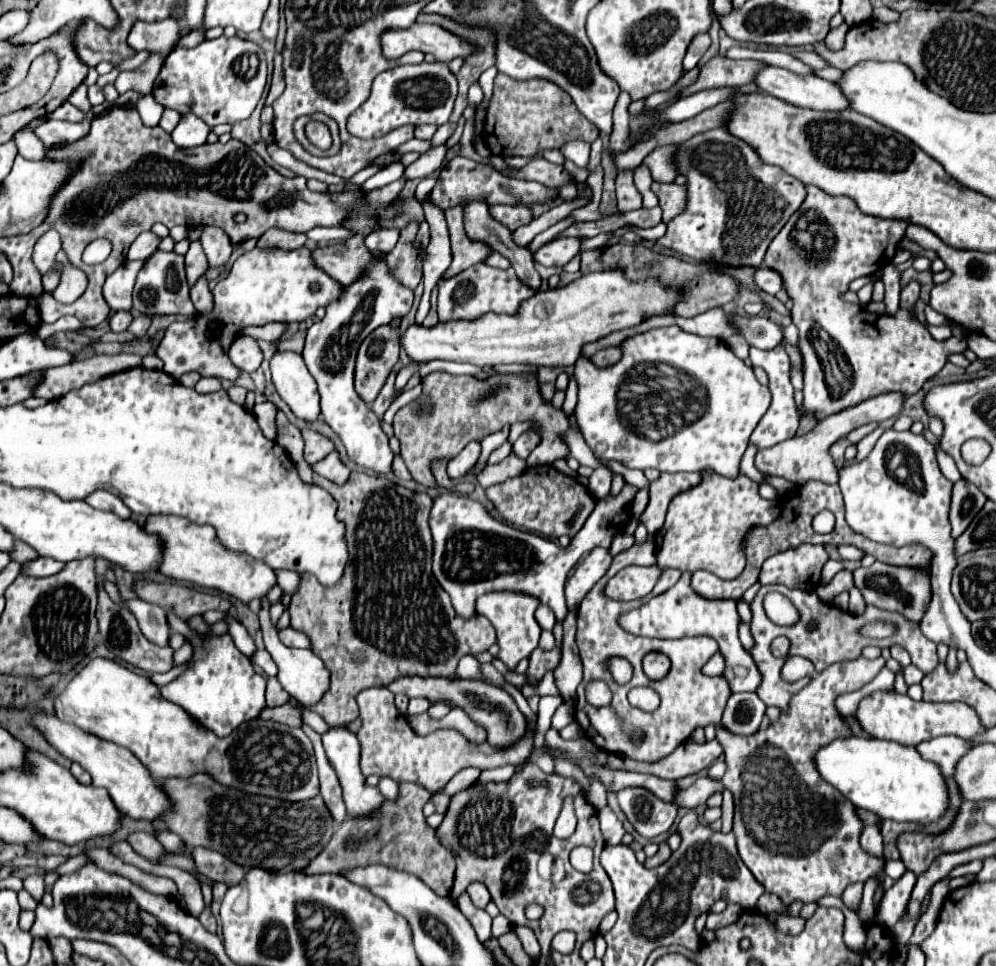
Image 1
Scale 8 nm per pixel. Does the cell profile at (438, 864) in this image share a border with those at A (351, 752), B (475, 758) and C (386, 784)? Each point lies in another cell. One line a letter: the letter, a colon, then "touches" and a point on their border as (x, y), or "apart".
A: touches (368, 815)
B: touches (418, 785)
C: touches (397, 797)

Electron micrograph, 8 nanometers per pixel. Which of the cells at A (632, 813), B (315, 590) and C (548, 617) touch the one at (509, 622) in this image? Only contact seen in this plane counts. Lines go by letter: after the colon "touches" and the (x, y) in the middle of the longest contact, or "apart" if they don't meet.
A: apart
B: touches (491, 624)
C: touches (535, 617)

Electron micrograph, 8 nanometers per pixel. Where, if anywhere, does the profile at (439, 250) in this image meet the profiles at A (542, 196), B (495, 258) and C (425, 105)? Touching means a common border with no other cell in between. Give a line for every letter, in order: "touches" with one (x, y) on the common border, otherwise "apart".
A: touches (430, 195)
B: apart
C: apart

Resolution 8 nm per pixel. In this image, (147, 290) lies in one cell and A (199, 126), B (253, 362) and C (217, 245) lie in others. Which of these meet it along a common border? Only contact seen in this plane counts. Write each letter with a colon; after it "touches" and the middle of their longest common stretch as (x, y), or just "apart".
A: apart
B: apart
C: apart

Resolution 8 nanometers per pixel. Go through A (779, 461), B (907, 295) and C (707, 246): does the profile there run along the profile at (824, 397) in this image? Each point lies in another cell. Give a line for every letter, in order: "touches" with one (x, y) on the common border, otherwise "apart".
A: touches (862, 400)
B: touches (906, 309)
C: touches (784, 224)

